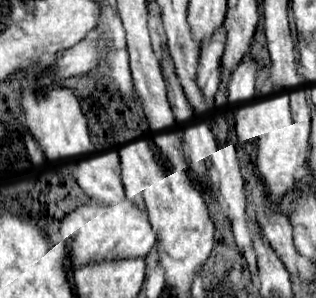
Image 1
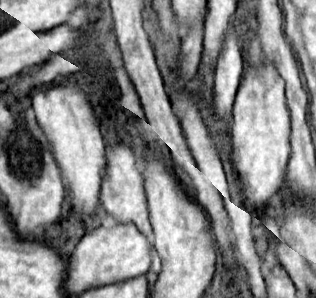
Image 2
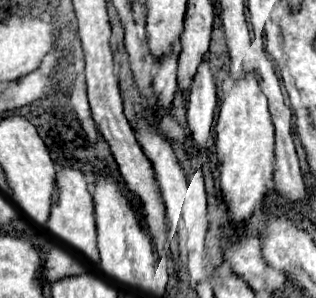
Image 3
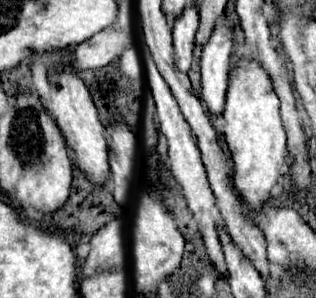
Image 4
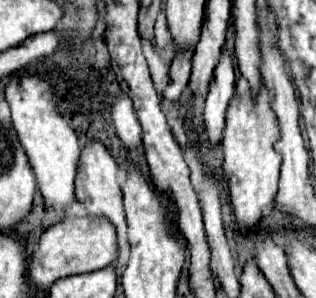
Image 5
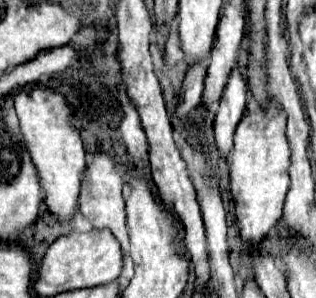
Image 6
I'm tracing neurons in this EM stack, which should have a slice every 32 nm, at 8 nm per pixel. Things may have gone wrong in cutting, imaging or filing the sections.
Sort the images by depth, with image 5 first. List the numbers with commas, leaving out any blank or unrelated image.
5, 6, 2, 3, 1, 4

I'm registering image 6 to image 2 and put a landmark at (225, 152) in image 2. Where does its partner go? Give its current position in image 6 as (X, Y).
(224, 181)

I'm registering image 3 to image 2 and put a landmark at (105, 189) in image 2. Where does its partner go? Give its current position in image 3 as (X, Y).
(55, 217)

